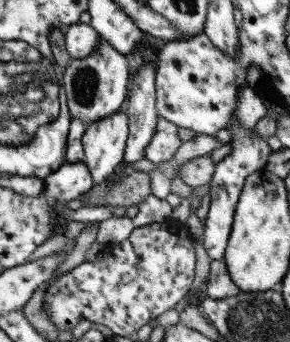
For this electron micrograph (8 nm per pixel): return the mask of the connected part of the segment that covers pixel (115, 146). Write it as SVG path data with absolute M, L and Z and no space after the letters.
M125 110L87 124L82 137L83 162L87 164L95 184L105 182L122 163L128 135L128 117Z

